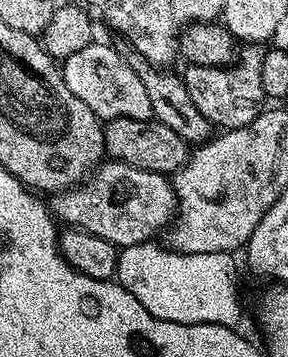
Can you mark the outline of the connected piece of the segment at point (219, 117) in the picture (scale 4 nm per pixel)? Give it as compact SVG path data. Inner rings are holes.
M247 44L242 47L237 61L232 65L188 65L187 71L182 71L181 77L189 92L189 100L193 100L193 104L197 104L197 112L201 112L201 116L208 118L212 127L236 130L249 125L261 113L261 107L264 105L262 102L265 102L263 85L261 84L263 55L262 49Z

